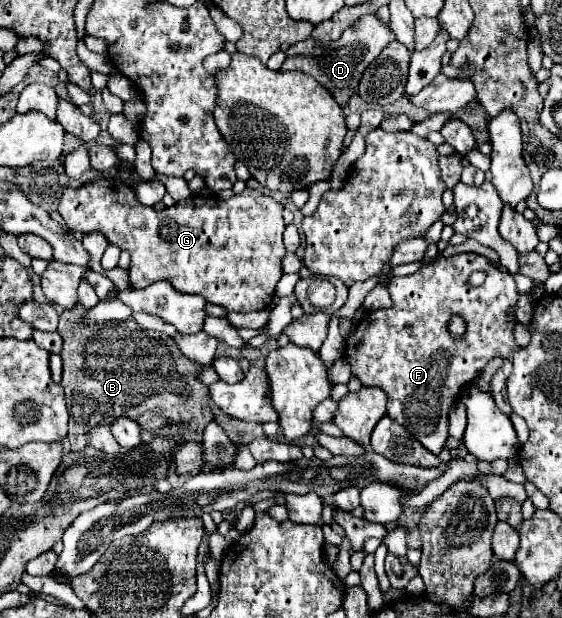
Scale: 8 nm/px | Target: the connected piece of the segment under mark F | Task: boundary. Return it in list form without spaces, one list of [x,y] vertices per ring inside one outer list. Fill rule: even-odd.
[[[458,253],[452,257],[436,257],[412,275],[394,277],[390,281],[390,297],[390,309],[368,311],[356,325],[356,331],[346,339],[346,357],[352,365],[352,375],[356,375],[364,385],[374,385],[386,391],[388,415],[404,425],[428,451],[438,455],[448,439],[448,411],[460,399],[462,389],[474,381],[492,357],[502,355],[506,359],[514,349],[506,311],[518,301],[518,289],[510,273],[502,273],[492,267],[482,255]],[[480,269],[486,271],[486,281],[480,287],[470,287],[468,277]],[[454,313],[460,313],[468,323],[468,333],[462,341],[452,341],[448,337],[446,325]]]

